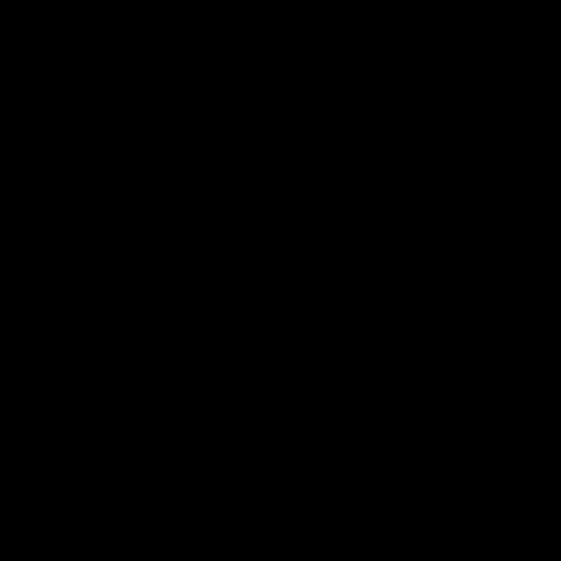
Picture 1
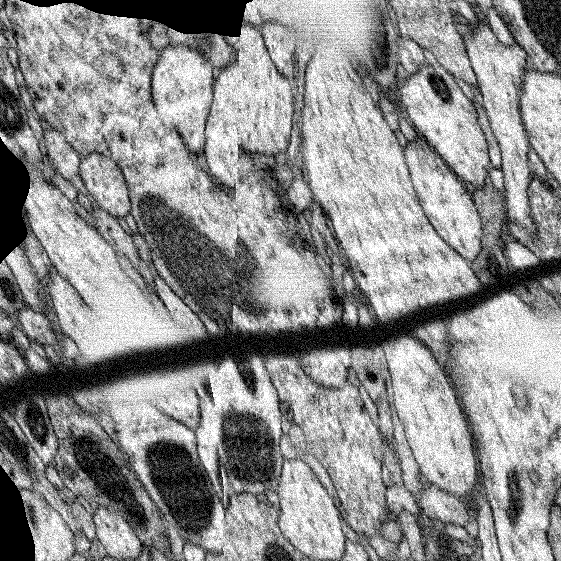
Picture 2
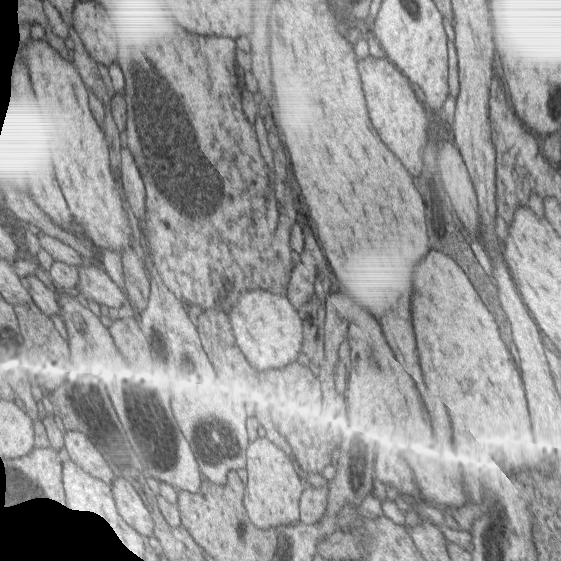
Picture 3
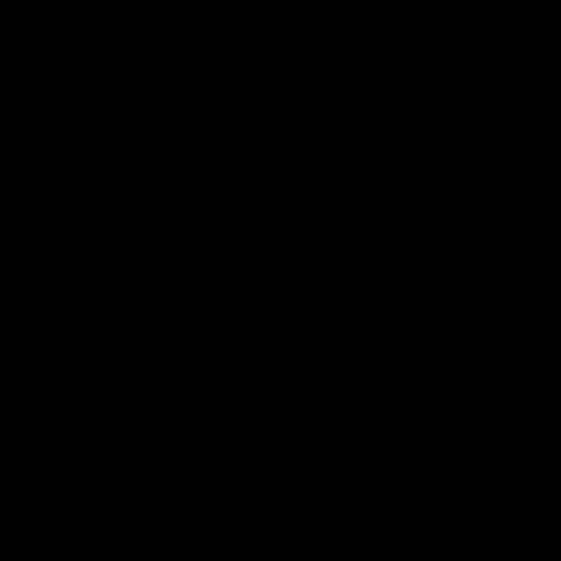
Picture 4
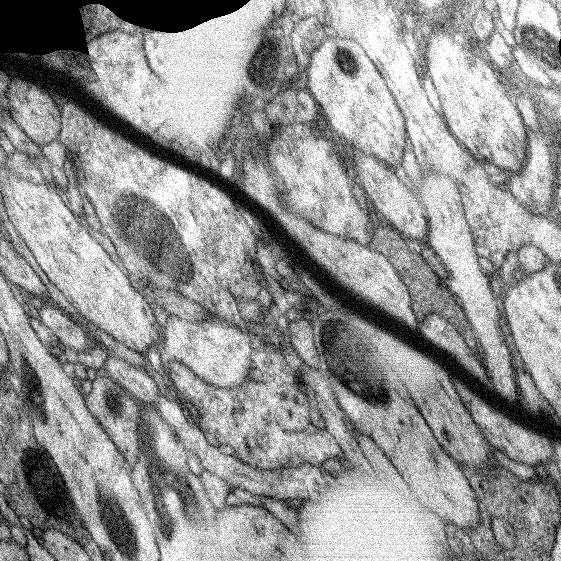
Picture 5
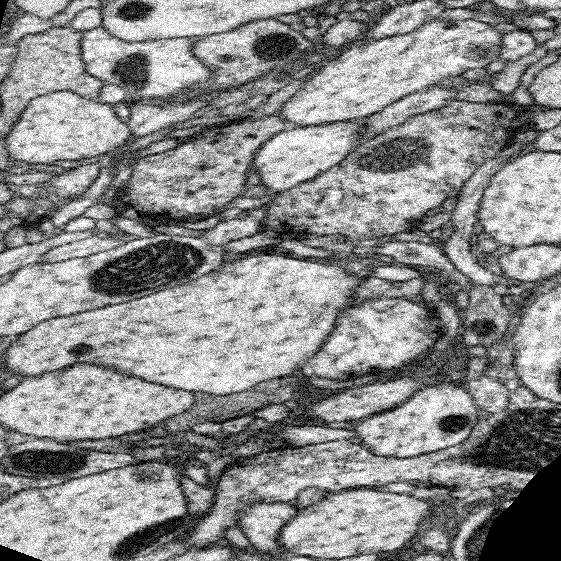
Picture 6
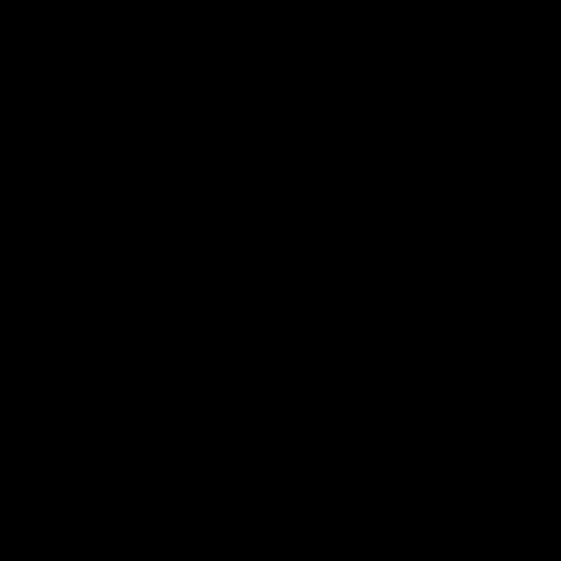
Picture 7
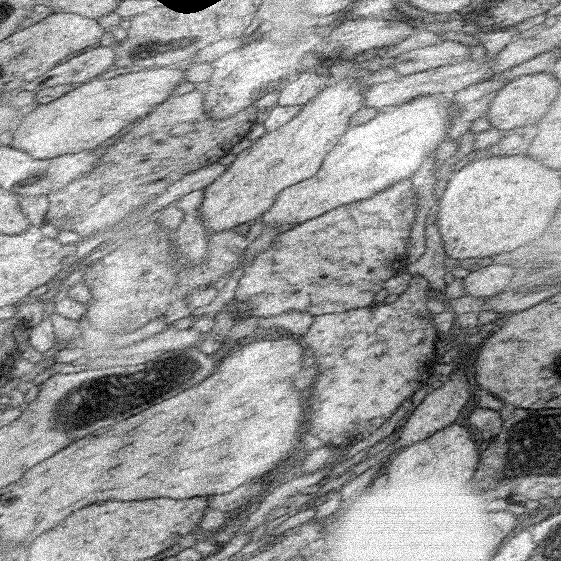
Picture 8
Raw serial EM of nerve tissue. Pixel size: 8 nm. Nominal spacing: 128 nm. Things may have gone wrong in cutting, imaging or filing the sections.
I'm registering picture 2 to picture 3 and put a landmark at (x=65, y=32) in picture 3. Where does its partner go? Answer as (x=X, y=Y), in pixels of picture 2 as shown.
(x=68, y=185)

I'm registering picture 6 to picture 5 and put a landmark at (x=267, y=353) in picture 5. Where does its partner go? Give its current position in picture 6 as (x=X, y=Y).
(x=204, y=204)

